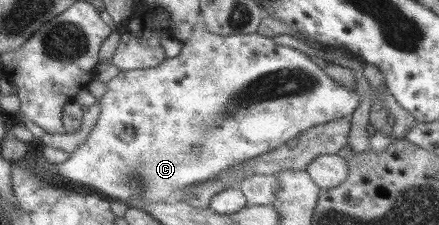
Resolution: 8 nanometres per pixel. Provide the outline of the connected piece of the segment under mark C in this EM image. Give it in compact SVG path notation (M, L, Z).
M199 18L192 23L190 34L182 42L178 55L162 60L153 68L119 71L105 85L106 92L98 101L100 114L87 139L64 162L53 164L52 168L48 168L45 176L48 179L58 176L60 179L68 179L68 181L74 181L74 183L90 185L96 193L109 200L124 201L127 205L140 209L149 203L176 200L173 196L176 195L177 189L201 182L216 175L216 173L220 173L220 171L232 169L240 163L254 159L264 153L272 152L279 145L300 136L304 131L310 130L310 127L351 115L359 105L359 96L356 89L346 90L342 88L340 84L332 81L322 68L314 64L306 54L298 49L276 45L272 38L261 36L257 32L253 34L218 35L208 31L208 28L204 29L203 21Z

